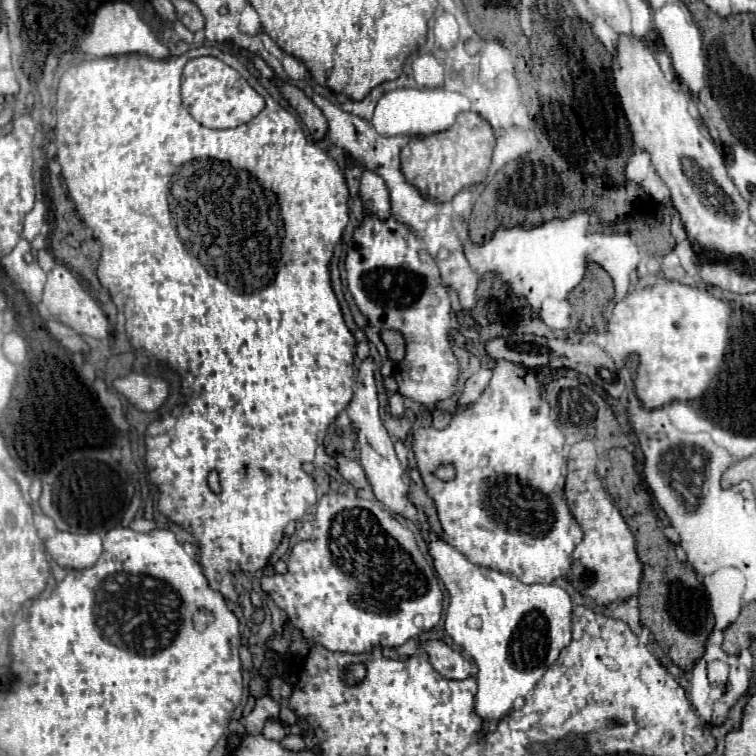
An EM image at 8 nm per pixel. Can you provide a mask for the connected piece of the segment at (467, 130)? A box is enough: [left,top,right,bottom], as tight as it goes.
[402,112,494,202]

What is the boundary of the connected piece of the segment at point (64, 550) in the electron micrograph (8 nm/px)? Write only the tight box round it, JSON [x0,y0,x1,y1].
[46,534,102,570]

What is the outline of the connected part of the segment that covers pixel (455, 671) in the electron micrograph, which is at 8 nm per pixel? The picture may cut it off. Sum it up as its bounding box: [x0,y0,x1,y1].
[422,640,472,680]

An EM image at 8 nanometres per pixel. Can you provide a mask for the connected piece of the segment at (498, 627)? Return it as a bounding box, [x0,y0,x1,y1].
[428,534,572,720]

